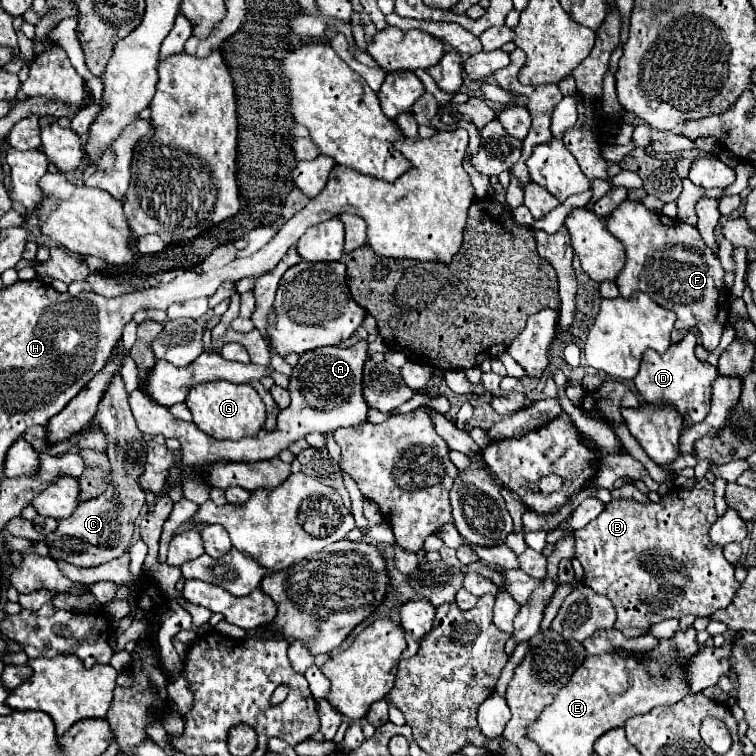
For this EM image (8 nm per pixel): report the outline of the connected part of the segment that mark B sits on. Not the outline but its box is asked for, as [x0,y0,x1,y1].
[573,478,739,638]

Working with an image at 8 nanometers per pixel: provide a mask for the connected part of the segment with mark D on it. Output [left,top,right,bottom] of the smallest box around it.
[635,332,717,422]

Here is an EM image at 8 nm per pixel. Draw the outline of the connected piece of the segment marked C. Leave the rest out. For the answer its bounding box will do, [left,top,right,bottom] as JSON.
[43,372,147,568]

